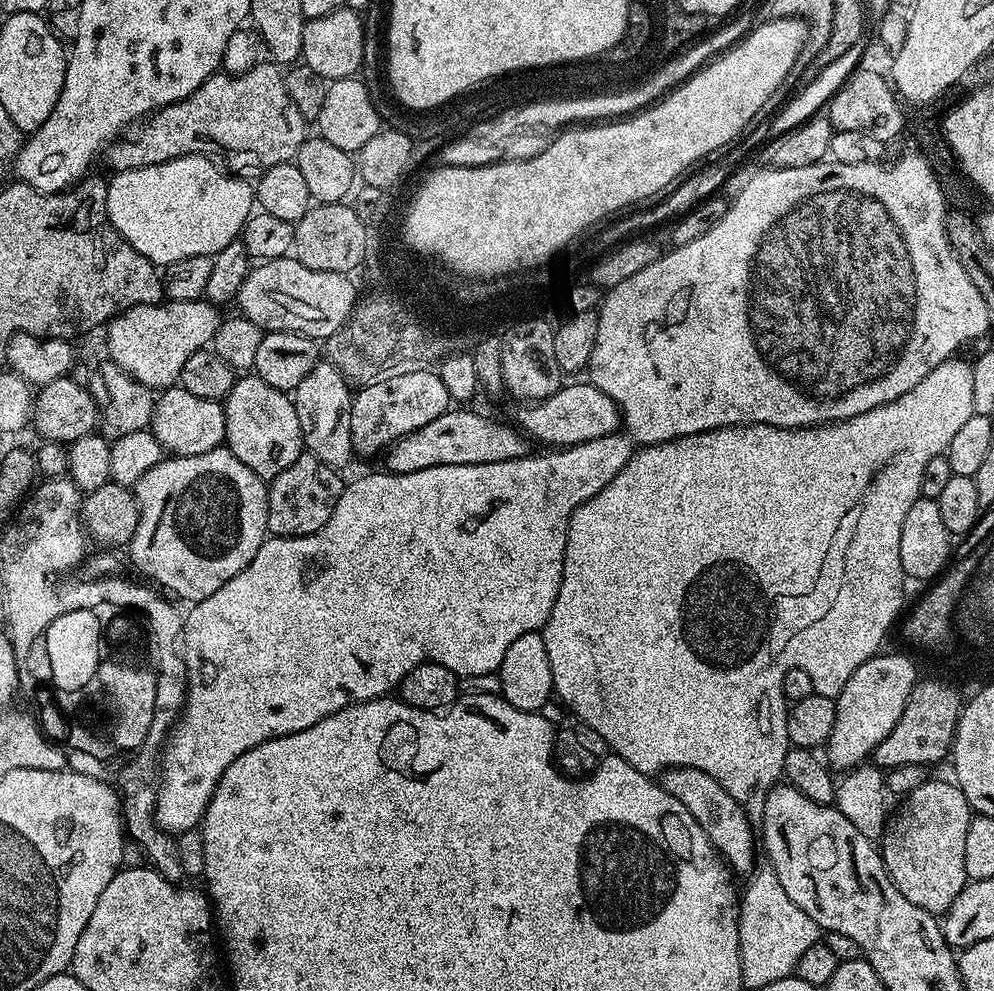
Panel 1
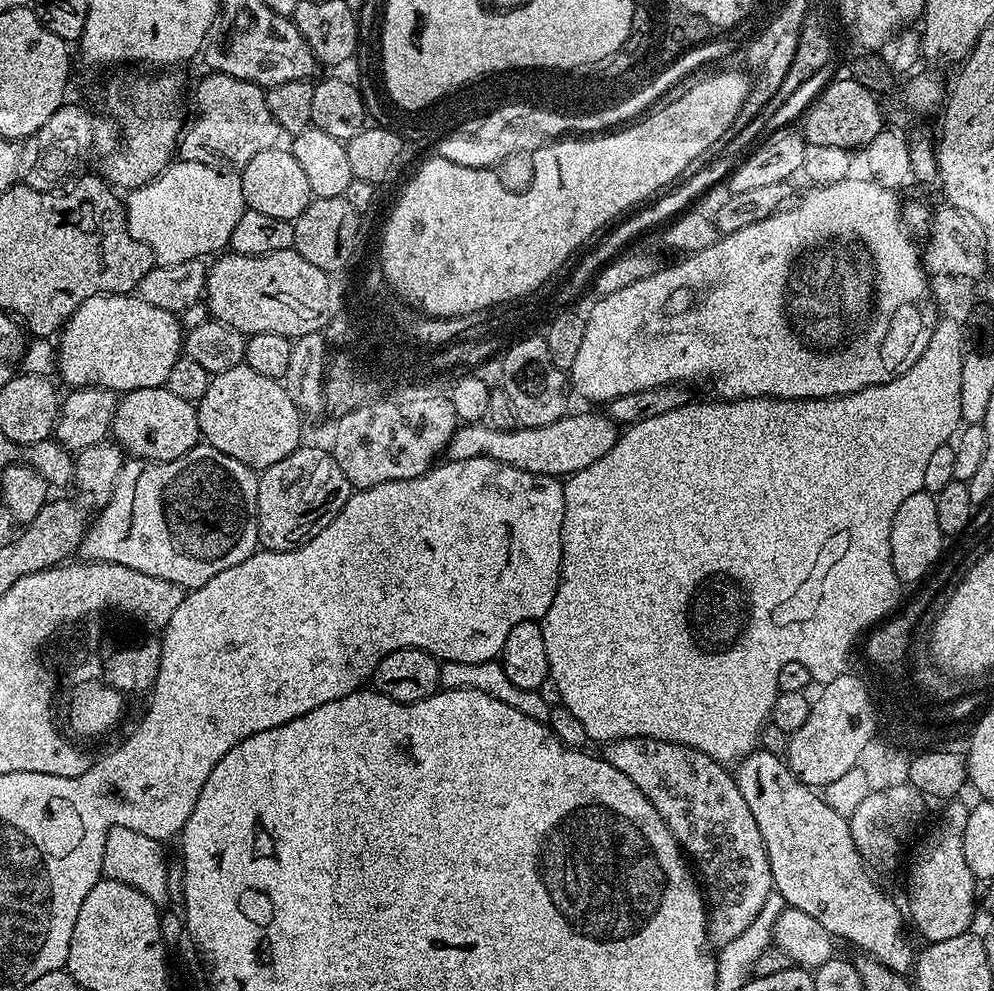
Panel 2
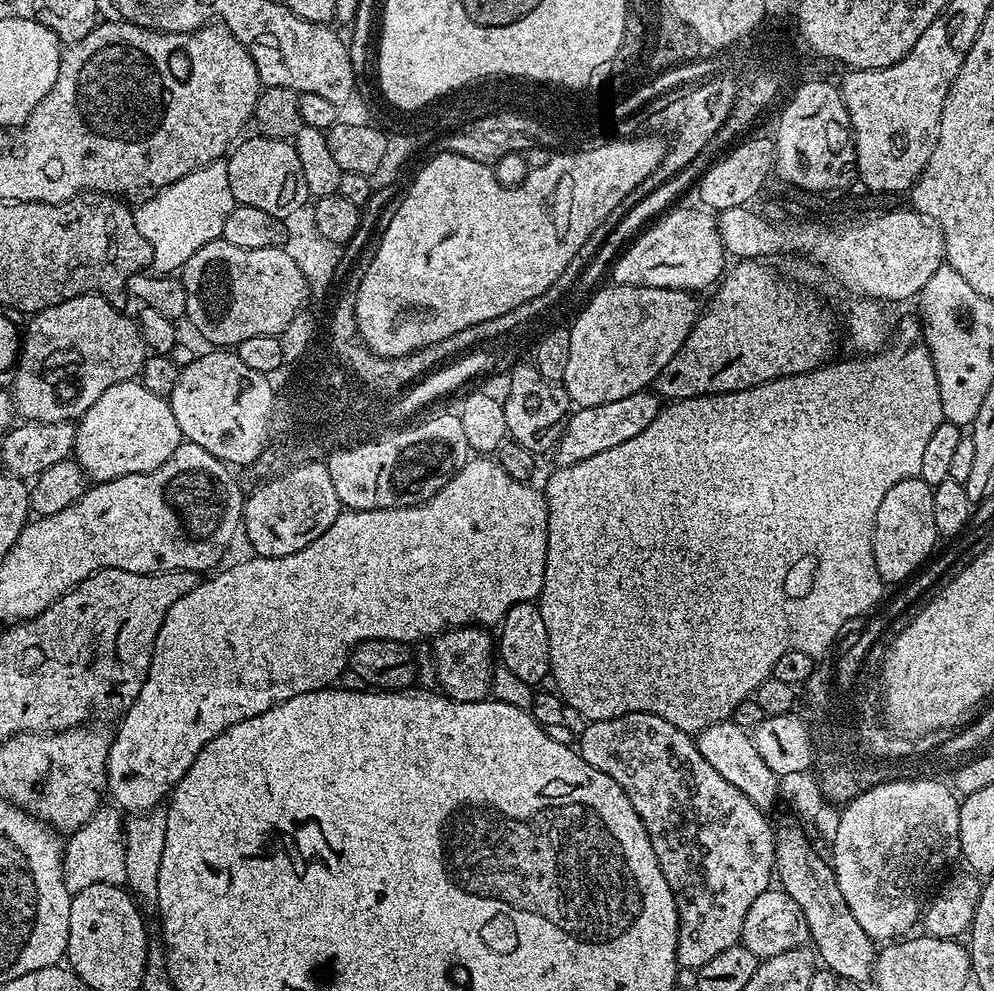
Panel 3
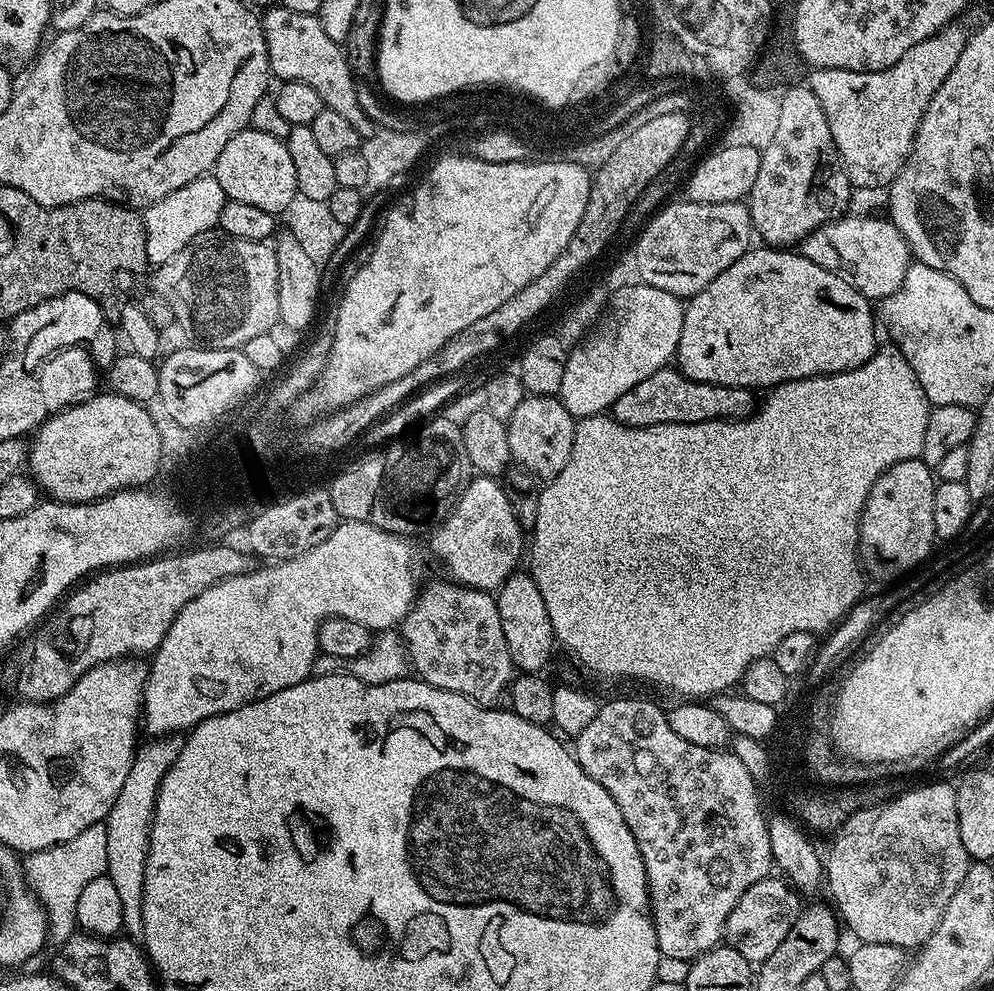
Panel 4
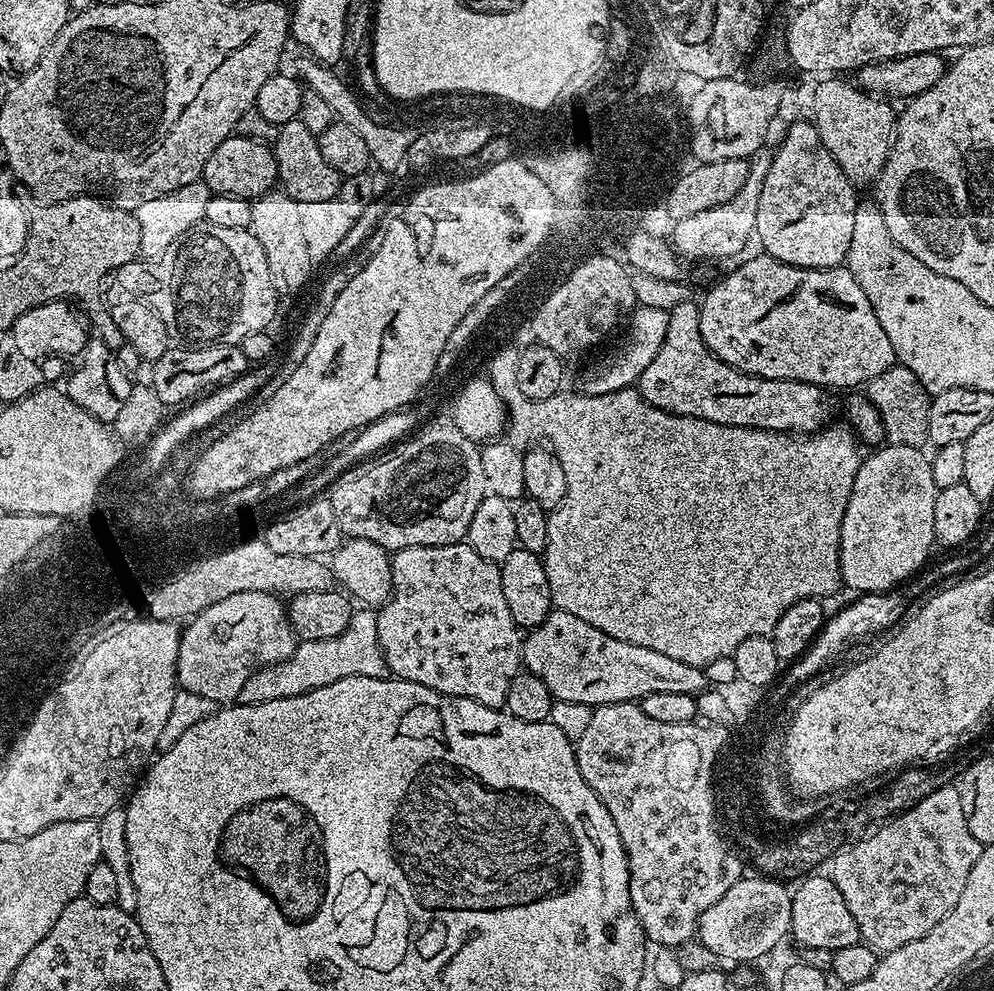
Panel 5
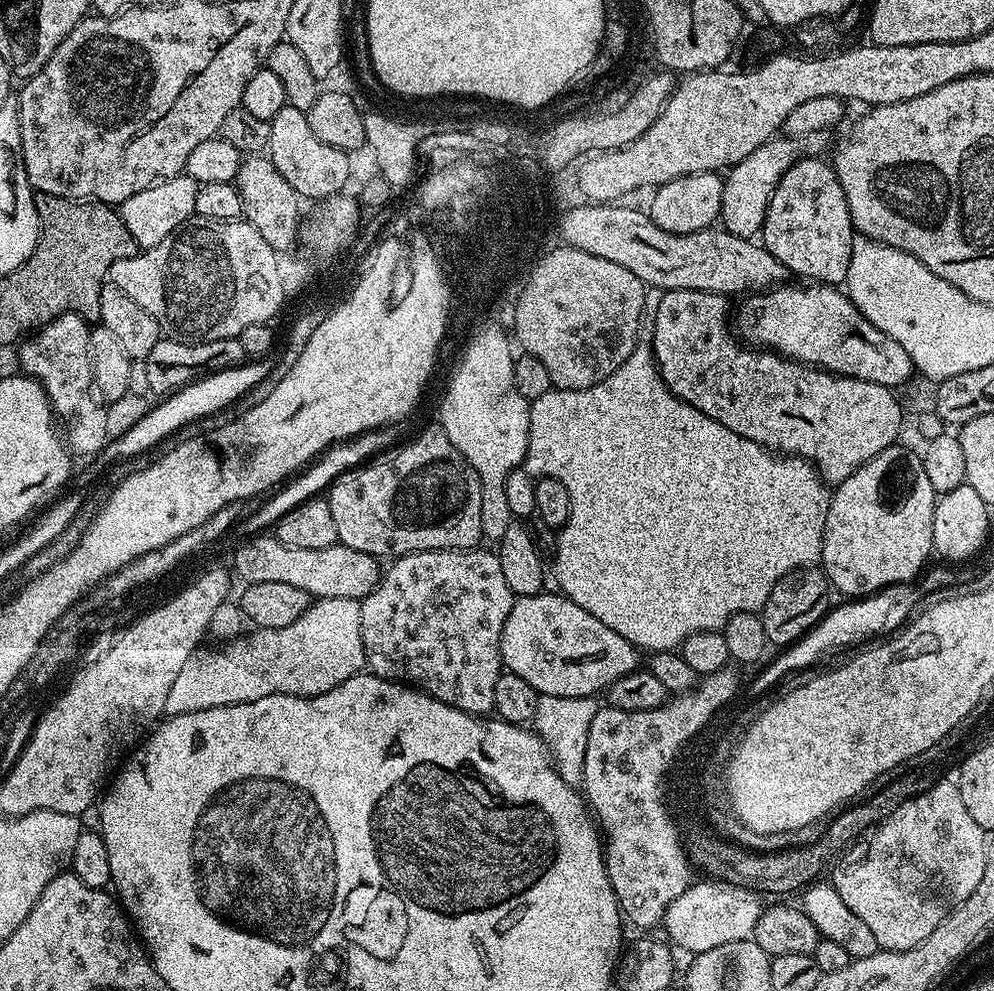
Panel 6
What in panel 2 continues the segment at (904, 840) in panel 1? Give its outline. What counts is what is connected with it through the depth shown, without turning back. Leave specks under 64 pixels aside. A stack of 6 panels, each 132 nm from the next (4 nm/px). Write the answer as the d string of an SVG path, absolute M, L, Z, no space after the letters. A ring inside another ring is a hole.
M953 798L943 805L944 817L940 825L917 846L916 857L912 860L912 873L908 876L906 912L910 924L925 936L925 941L934 944L946 942L946 938L958 938L969 931L973 927L972 919L976 916L978 881L974 874L970 874L970 866L966 866L966 854L962 854L969 805L962 801Z

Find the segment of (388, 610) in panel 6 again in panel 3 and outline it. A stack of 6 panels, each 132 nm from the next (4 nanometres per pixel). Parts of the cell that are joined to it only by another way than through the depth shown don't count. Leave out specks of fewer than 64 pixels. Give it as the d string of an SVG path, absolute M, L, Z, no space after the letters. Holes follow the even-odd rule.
M465 626L463 628L450 628L440 633L431 641L432 668L436 671L436 680L439 691L458 702L478 702L489 699L492 688L492 671L498 668L498 652L494 647L494 636L487 627Z

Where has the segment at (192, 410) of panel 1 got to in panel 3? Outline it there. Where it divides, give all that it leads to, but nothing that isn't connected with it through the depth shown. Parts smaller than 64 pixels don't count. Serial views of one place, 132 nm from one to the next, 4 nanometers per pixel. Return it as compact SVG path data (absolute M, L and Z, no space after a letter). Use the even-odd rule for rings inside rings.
M139 379L118 382L90 406L76 424L74 459L89 481L158 470L178 450L182 437L165 397L146 390Z

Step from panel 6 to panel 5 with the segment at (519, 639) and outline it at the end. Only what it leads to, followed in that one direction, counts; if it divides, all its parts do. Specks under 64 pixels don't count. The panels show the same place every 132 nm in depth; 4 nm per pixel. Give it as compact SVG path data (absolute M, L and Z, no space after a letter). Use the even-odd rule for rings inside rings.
M559 610L549 612L540 625L523 637L522 664L527 671L546 682L546 690L550 690L553 701L582 702L593 706L631 704L643 700L646 694L690 694L696 697L709 687L703 668L690 666L690 662L678 662L678 658L658 654L658 650L646 650L646 646L634 646L634 642L610 638L608 634L602 634L602 630L582 622L582 618Z

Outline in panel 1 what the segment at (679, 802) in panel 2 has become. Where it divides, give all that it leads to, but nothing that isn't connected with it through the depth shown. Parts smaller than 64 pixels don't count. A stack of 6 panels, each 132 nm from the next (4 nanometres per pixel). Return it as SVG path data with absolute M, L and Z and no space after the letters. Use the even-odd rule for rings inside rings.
M670 768L663 773L662 787L666 790L666 794L678 798L678 802L682 802L682 806L686 806L686 810L690 810L690 814L694 814L694 818L700 823L702 830L706 830L712 847L716 849L733 873L748 874L757 867L758 840L757 837L756 840L752 837L753 825L742 810L742 806L738 802L734 802L734 798L730 798L730 794L726 794L726 790L722 790L718 781L710 778L710 774L693 768Z

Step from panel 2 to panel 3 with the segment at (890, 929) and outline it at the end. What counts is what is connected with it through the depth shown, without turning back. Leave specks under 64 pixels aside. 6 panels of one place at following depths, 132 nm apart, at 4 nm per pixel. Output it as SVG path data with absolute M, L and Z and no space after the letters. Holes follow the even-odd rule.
M729 718L695 733L698 754L702 754L702 758L706 758L706 762L710 762L710 766L714 766L714 770L718 770L718 774L722 774L722 778L730 782L730 786L738 786L738 790L742 790L742 794L746 794L754 802L754 806L758 806L766 814L771 813L771 808L780 796L779 779L774 770L766 766L762 754L758 754L758 746L754 746L752 741L752 732L734 721L735 719Z

